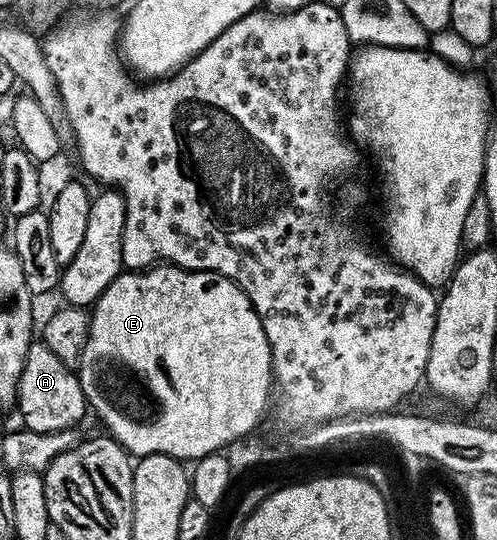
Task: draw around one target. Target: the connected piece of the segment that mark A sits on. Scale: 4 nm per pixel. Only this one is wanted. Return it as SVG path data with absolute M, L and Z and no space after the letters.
M43 342L29 345L29 353L23 366L23 374L17 387L16 411L21 411L21 420L30 432L62 432L77 428L80 420L87 416L85 395L76 371L65 364Z

